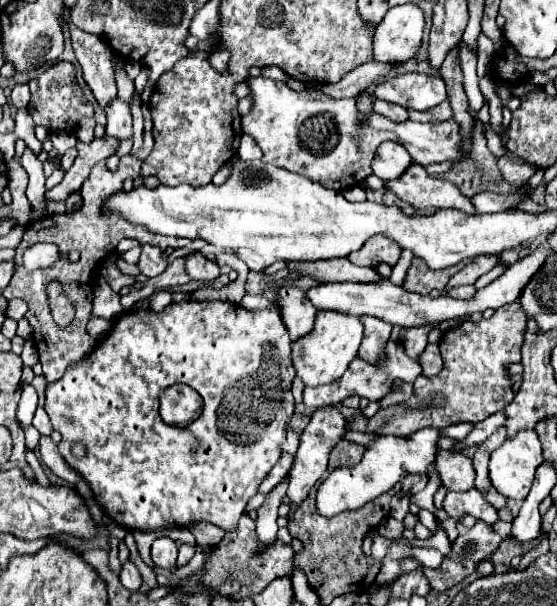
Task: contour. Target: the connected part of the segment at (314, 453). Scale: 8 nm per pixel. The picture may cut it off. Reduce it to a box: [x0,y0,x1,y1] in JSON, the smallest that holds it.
[286,406,348,508]

